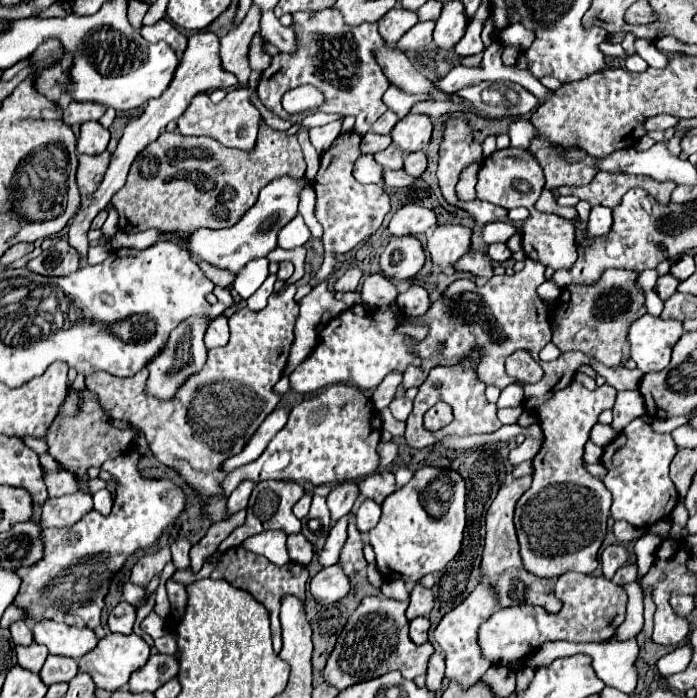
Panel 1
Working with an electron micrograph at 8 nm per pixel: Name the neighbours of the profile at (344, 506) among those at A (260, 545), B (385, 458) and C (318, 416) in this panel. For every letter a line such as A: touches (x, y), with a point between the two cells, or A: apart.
A: apart
B: apart
C: touches (344, 482)

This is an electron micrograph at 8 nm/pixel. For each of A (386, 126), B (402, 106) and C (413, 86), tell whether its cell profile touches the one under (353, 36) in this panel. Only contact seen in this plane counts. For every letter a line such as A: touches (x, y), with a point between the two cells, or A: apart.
A: touches (377, 119)
B: touches (382, 98)
C: touches (379, 65)

